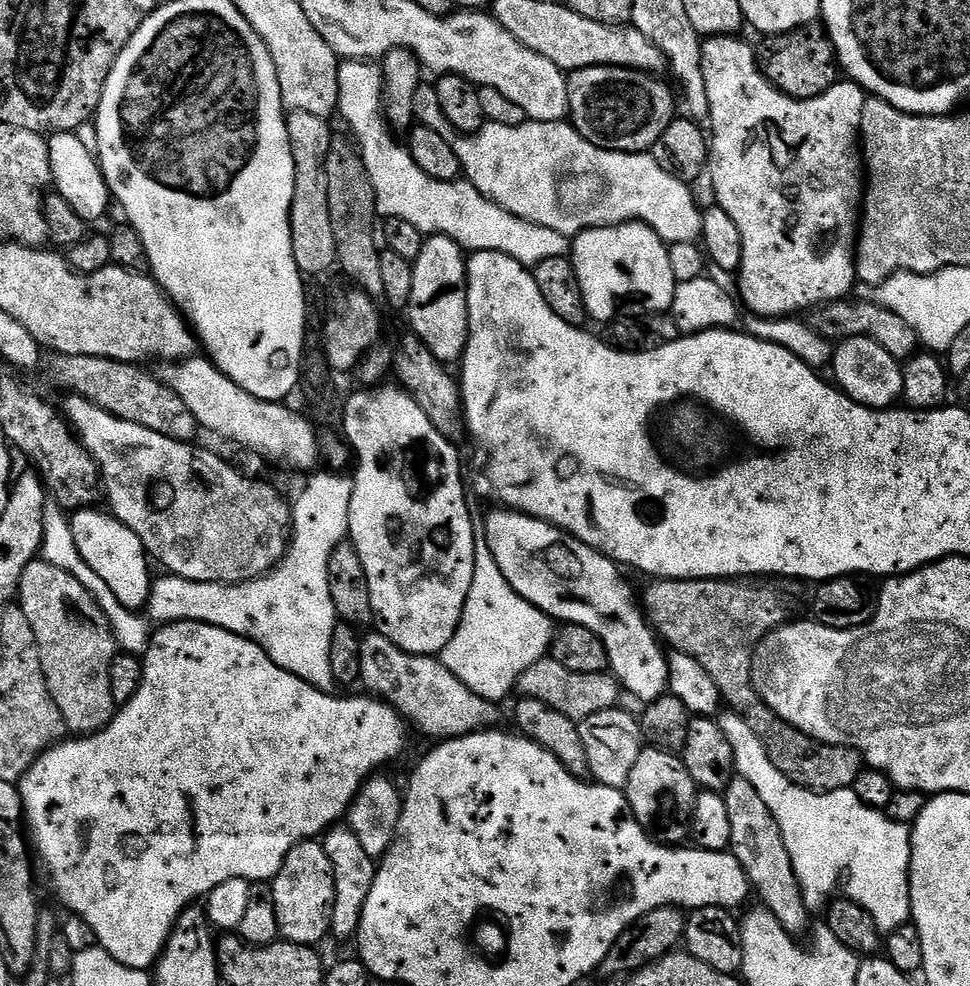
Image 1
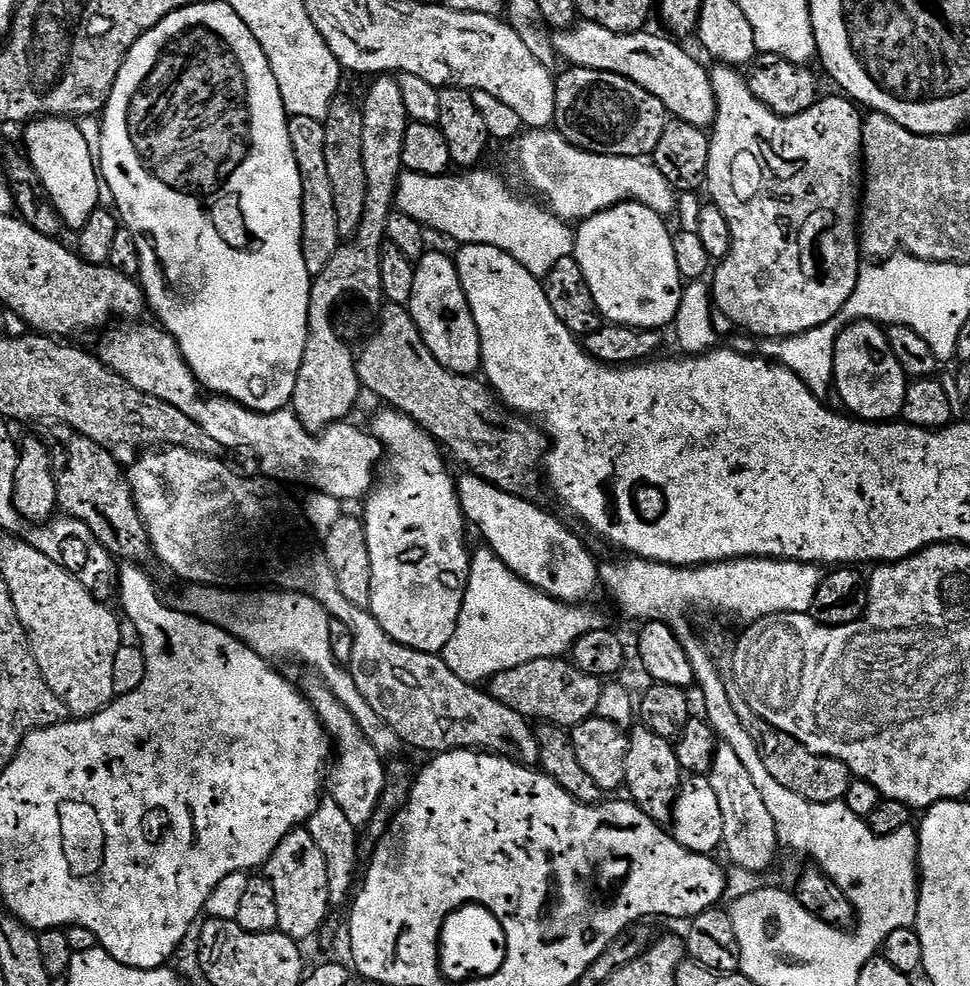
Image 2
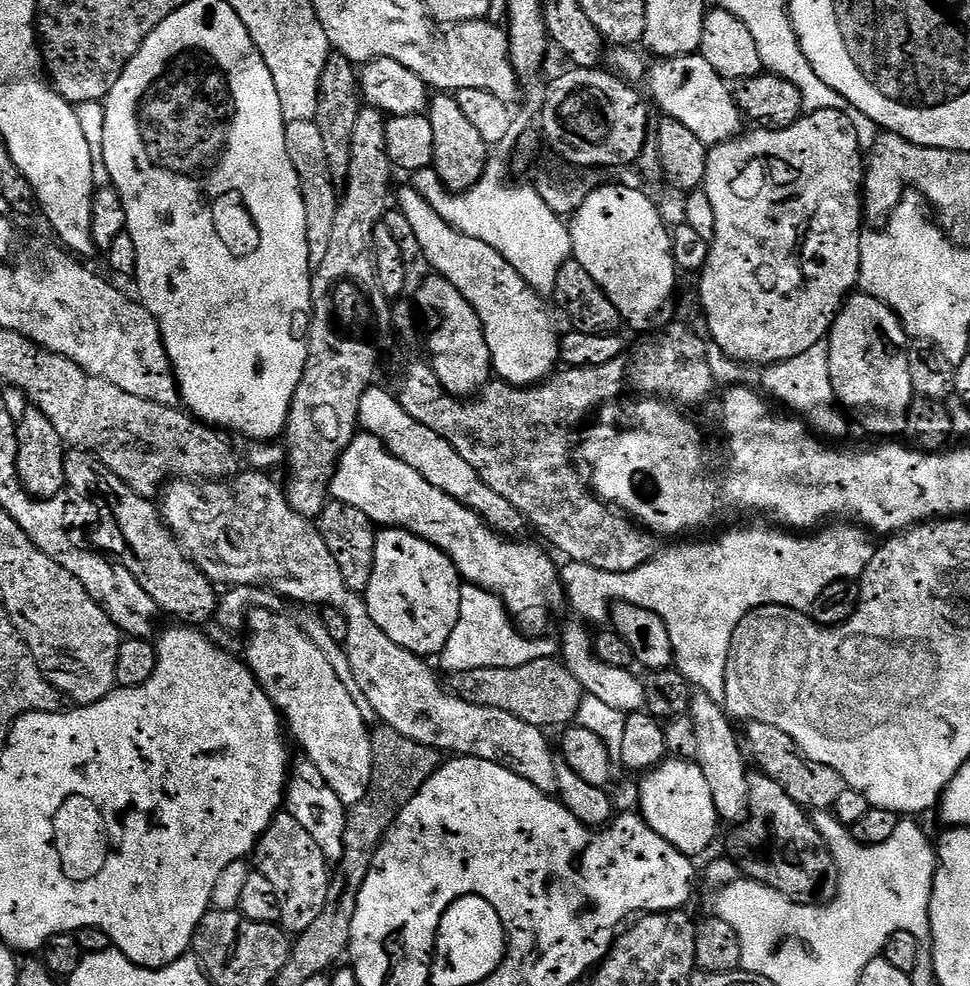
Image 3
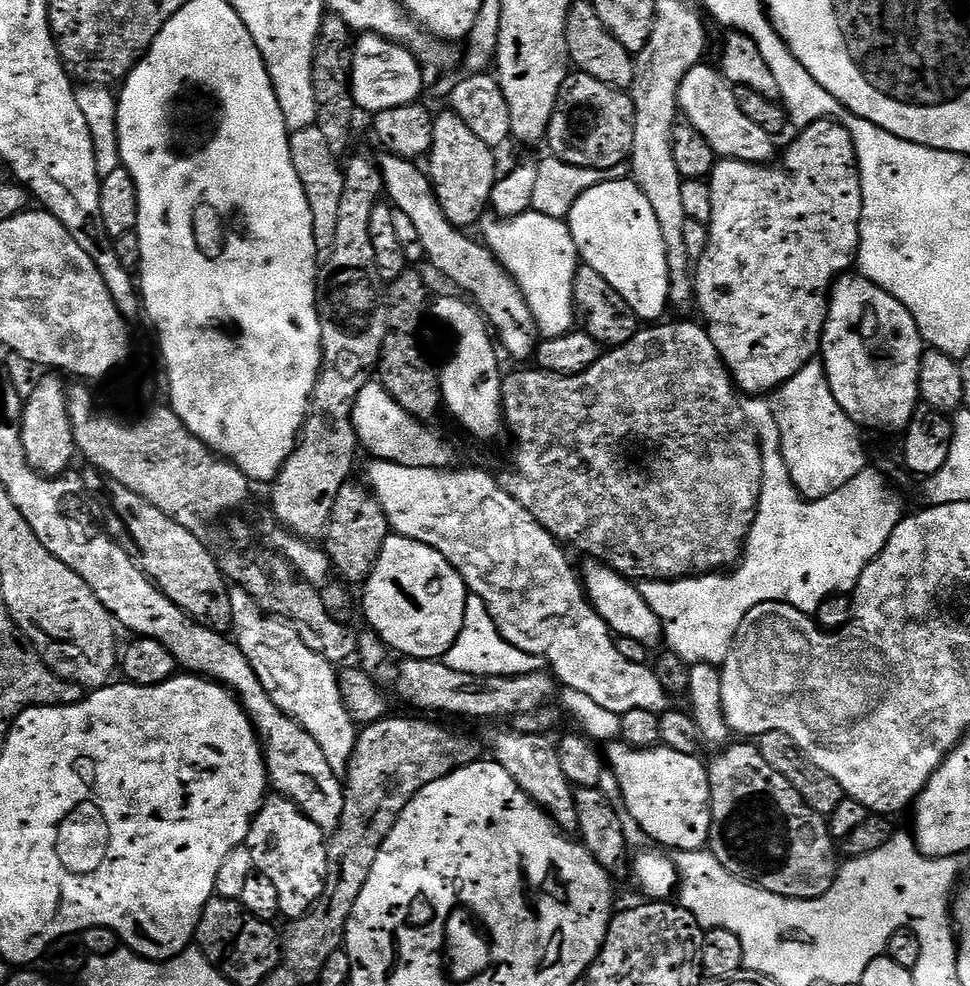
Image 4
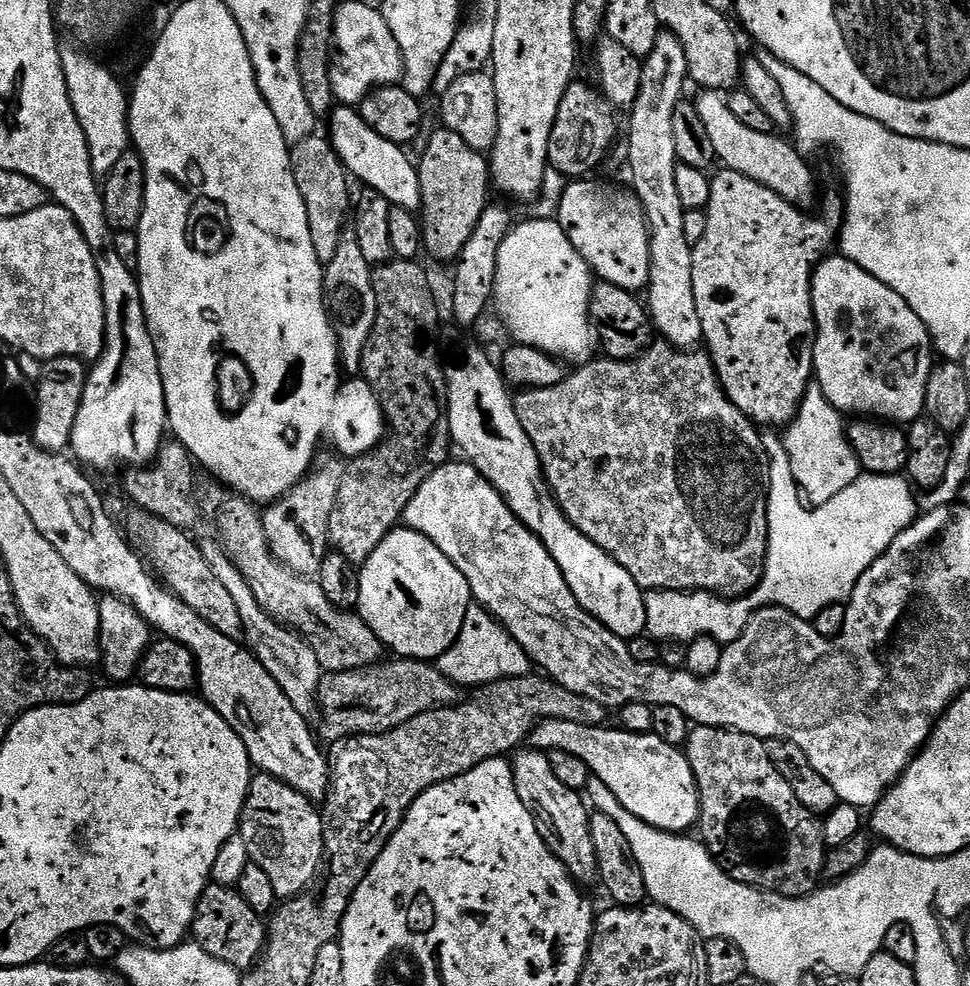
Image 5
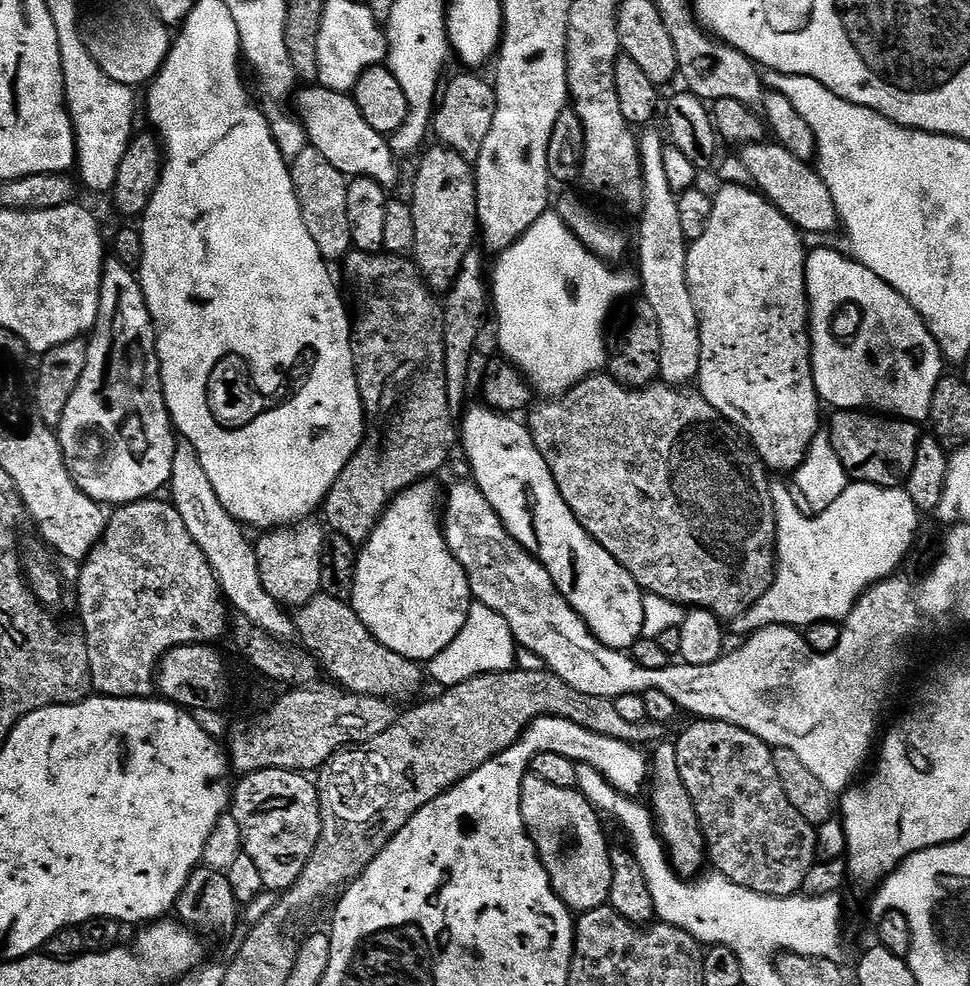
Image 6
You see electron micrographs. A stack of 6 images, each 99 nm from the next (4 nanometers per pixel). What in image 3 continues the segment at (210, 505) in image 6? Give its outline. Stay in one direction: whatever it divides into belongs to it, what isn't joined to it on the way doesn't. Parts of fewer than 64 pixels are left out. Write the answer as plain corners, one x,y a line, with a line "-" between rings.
252,608
246,617
246,633
248,632
248,656
246,663
256,675
256,680
264,687
264,692
272,699
281,717
286,721
287,731
300,743
303,755
314,766
318,766
322,778
326,778
326,786
338,794
345,808
351,810
366,794
372,785
372,732
370,725
362,718
358,706
354,706
350,694
346,694
346,686
342,686
342,678
334,674
334,666
330,666
328,654
316,645
299,623
279,616
279,611
271,608

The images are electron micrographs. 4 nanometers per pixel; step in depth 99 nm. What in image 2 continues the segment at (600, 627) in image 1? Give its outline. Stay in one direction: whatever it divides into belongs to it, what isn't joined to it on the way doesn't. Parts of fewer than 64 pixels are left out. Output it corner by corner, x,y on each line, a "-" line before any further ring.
464,474
456,480
456,493
460,499
460,508
464,512
464,519
472,524
484,535
483,543
491,548
492,553
506,565
518,578
522,578
532,588
537,588
547,596
553,596
556,600
562,600
565,604
580,604
588,602
595,594
600,584
600,569
598,560
588,553
588,548
559,520
551,516
544,508
531,504
531,499
515,496
490,482
486,482
480,476

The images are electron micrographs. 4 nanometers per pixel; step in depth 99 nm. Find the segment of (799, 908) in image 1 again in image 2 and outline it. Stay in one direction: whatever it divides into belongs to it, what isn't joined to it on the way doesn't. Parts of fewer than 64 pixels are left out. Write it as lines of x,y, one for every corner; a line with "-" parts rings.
720,742
716,745
716,753
714,754
714,766
708,772
707,778
710,782
710,786
714,788
715,797
718,798
719,809
722,810
722,822
725,824
722,829
723,838
723,851
728,851
728,856
741,868
744,872
764,872
772,863
776,860
776,851
782,848
782,841
778,833
776,833
776,823
774,818
770,818
770,810
766,810
766,802
762,802
762,794
755,788
754,782
750,778
749,772
746,770
746,766
742,766
742,761
738,759
738,754
734,754
734,749
729,744

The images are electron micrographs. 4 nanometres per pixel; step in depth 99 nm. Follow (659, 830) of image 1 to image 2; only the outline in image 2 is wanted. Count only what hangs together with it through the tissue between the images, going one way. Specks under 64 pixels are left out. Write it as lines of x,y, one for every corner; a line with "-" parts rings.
637,723
628,732
626,750
626,778
624,788
631,803
637,804
656,824
668,826
673,823
673,805
682,785
682,773
675,743
662,734
654,734
644,724

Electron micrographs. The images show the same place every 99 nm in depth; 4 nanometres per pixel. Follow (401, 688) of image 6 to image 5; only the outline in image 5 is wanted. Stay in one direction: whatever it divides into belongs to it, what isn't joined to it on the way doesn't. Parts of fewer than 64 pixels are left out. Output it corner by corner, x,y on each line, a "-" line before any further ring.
179,442
165,443
151,464
125,471
128,473
124,476
124,492
136,503
133,505
139,511
162,518
175,528
192,530
199,522
200,515
216,524
216,532
220,535
219,547
223,548
234,566
238,566
246,586
250,586
254,592
260,609
277,624
284,625
305,640
310,650
314,650
314,658
318,658
324,672
353,672
381,663
380,640
360,615
334,606
323,594
316,578
299,576
274,558
266,542
261,509
237,492
220,486
207,492
192,484
192,468
192,455

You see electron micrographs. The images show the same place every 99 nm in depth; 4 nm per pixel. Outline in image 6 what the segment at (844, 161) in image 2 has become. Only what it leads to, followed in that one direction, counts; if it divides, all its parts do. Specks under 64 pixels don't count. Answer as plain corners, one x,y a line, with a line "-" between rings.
728,184
725,188
714,192
710,223
702,233
702,238
689,243
688,257
686,258
686,278
690,286
690,298
694,298
694,306
698,310
700,337
702,338
698,391
701,396
706,398
706,402
710,402
710,406
714,406
714,410
718,410
718,414
723,420
730,421
732,427
751,444
752,450
759,454
764,467
773,473
795,473
807,457
811,443
814,442
817,433
822,428
822,420
820,424
822,401
816,392
816,383
812,377
812,337
808,323
808,287
804,273
806,247
804,248
803,239
805,240
805,237
800,229
794,227
786,218
786,214
779,212
755,187
743,188
740,184

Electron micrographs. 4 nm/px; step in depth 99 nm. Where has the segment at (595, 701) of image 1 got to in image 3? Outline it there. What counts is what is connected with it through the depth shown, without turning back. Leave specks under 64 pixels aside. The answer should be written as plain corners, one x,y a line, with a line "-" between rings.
547,656
517,668
479,668
459,673
460,680
455,691
466,702
474,706
490,706
494,710
506,710
522,722
545,730
563,729
575,721
579,707
586,695
584,688
570,674
570,670
559,659

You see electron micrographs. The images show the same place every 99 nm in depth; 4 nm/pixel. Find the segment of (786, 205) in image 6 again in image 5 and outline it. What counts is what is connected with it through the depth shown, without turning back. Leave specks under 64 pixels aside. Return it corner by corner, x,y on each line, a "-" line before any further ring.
703,89
698,95
700,96
694,100
696,109
705,123
716,159
725,169
744,174
766,186
795,208
808,210
811,209
812,203
817,203
816,182
808,164
810,162
797,151
791,141
786,142
779,137
781,135
775,133
761,134
756,130
747,129
731,113
727,99
721,93

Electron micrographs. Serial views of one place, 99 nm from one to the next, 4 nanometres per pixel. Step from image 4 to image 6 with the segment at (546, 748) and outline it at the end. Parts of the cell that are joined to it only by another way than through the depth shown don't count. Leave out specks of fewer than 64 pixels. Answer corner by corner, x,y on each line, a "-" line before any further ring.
531,774
520,783
518,799
524,828
558,898
576,914
605,907
612,881
612,854
600,825
601,813
576,788
554,786

